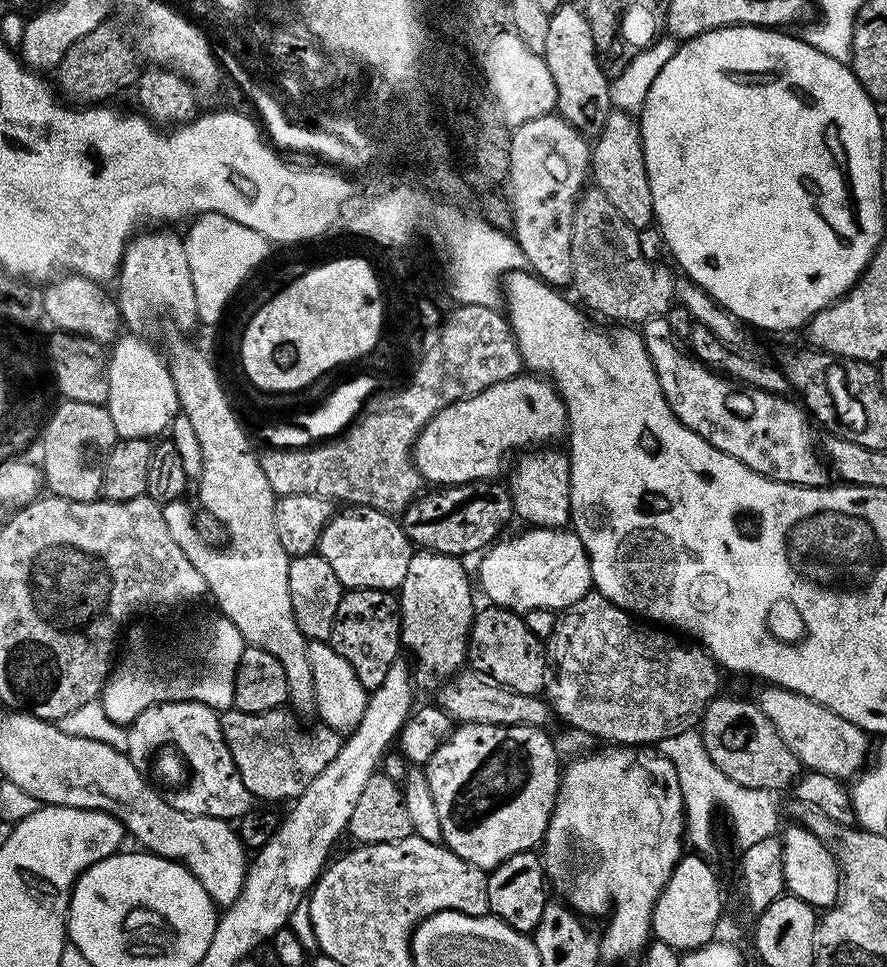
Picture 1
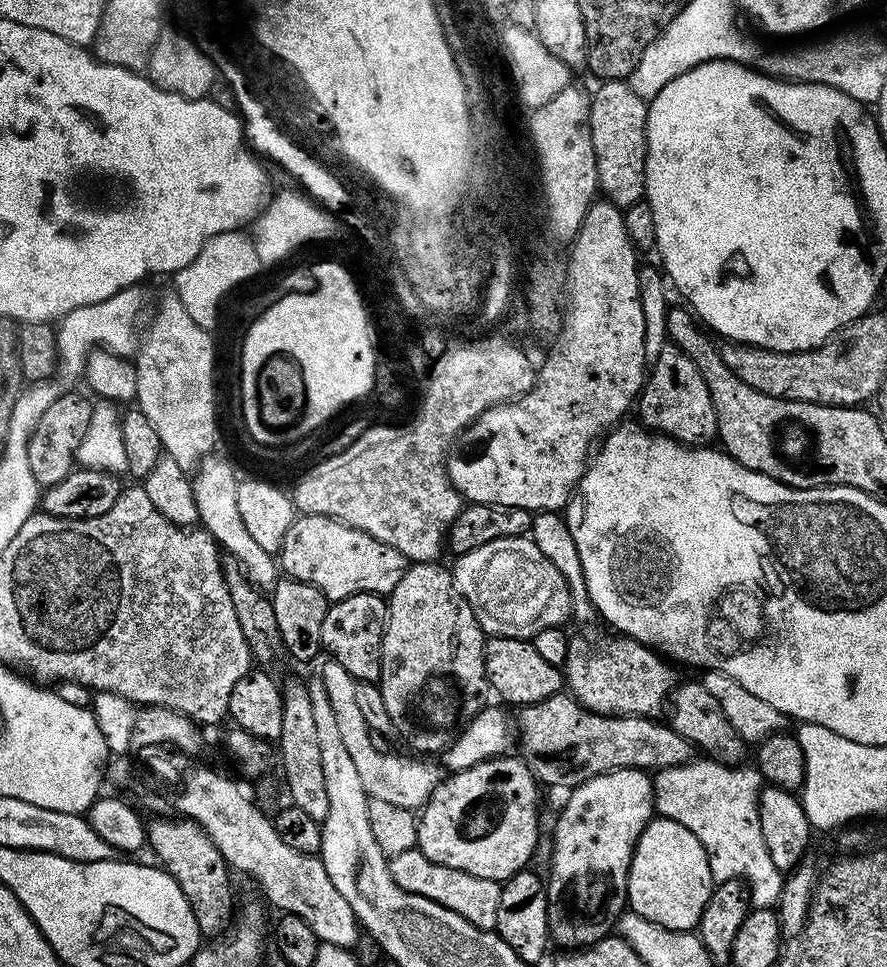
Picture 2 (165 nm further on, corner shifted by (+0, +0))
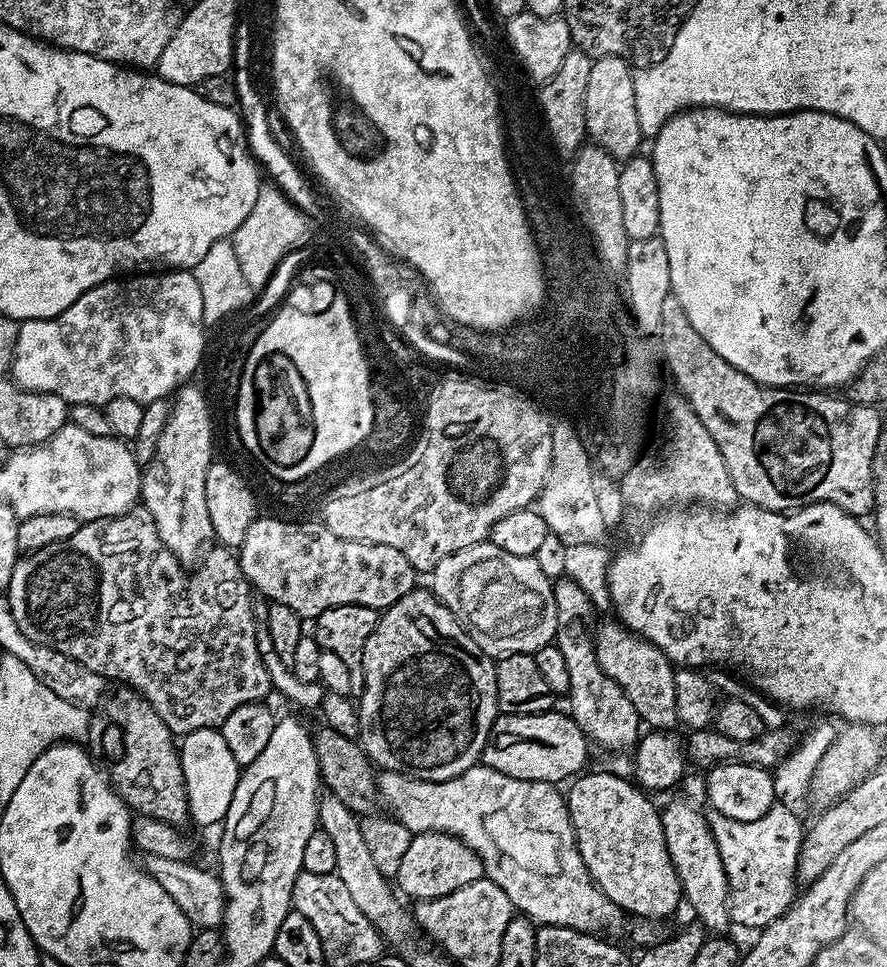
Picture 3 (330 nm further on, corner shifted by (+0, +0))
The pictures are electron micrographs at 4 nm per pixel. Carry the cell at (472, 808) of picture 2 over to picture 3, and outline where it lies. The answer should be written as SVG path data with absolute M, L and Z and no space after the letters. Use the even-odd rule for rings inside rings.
M421 832L413 835L402 863L398 865L394 884L405 897L408 895L413 902L419 902L454 894L454 890L483 876L484 864L479 854L463 844L457 836L451 836L449 832Z

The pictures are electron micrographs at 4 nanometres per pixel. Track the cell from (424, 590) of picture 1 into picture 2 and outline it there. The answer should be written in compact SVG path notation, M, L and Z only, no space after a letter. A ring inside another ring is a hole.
M412 562L407 565L392 592L387 593L388 625L382 638L380 693L390 713L392 732L400 735L416 752L443 753L485 707L484 691L489 691L484 669L484 631L474 618L474 610L456 589L452 573L440 562Z

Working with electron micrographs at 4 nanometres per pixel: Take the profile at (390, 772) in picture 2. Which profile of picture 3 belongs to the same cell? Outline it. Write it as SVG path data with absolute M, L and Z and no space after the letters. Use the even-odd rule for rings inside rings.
M477 766L458 774L449 780L416 780L412 776L407 776L401 772L381 771L378 776L379 799L385 804L388 803L393 808L395 819L402 822L413 834L421 832L449 832L451 836L457 836L466 846L470 846L480 856L484 864L484 876L493 880L502 890L506 890L506 898L510 898L513 909L517 913L523 914L529 920L540 926L553 924L559 928L573 928L579 932L591 932L593 934L604 934L607 928L612 928L622 919L620 907L610 898L606 898L604 891L592 880L592 875L588 873L588 868L582 862L582 854L576 848L576 832L572 829L572 820L568 816L568 805L559 787L547 784L546 782L530 782L529 780L519 780L510 778L498 770L487 766Z

